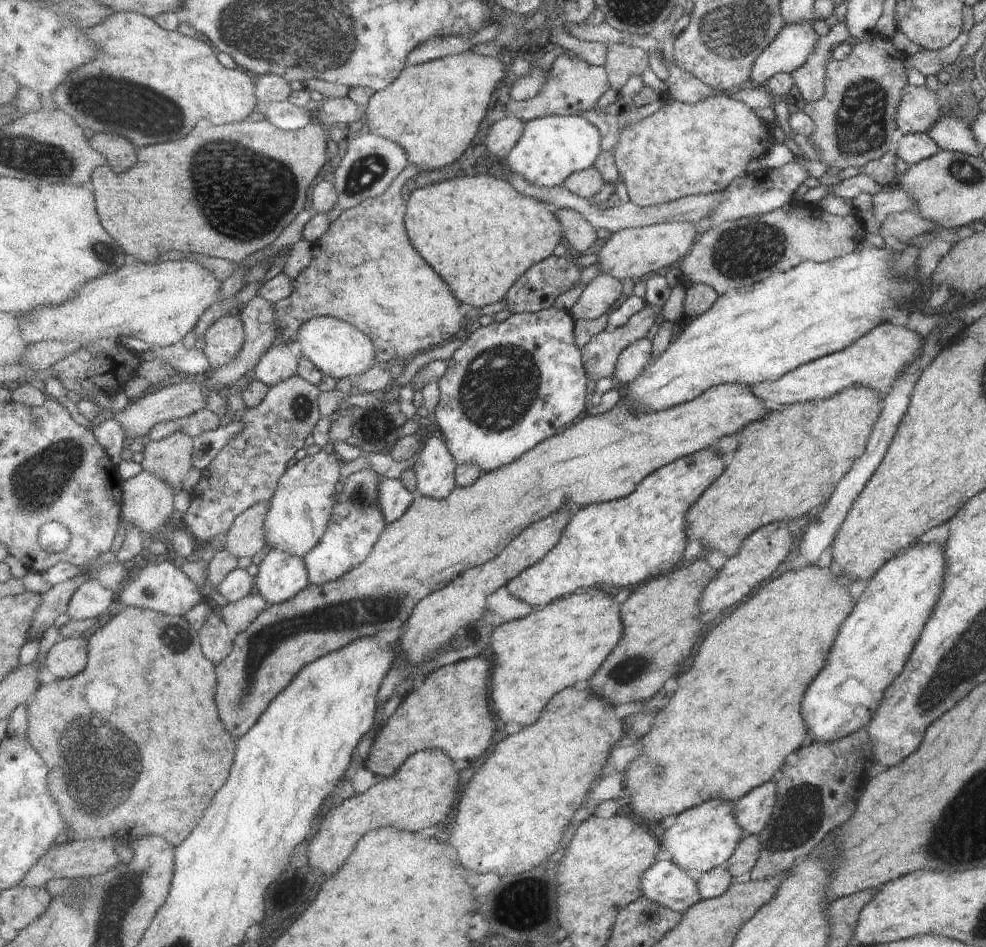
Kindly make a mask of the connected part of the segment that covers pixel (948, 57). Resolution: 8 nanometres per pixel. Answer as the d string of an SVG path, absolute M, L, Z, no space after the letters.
M962 32L948 47L928 51L922 50L912 55L907 55L902 61L905 70L917 70L921 76L934 75L943 69L952 70L952 63L959 58L959 50L967 44L969 33Z

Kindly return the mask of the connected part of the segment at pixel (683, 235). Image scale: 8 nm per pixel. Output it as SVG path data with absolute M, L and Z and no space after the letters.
M666 222L613 233L599 254L599 270L617 280L629 278L639 281L647 273L669 268L671 264L677 264L681 258L685 258L697 242L702 229L702 224L692 222Z

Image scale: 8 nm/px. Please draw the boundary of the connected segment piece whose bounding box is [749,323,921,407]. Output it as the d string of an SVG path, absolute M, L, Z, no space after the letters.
M883 323L875 326L871 332L861 336L845 350L802 364L796 369L786 372L777 380L752 384L749 392L755 398L759 398L761 402L772 407L791 406L791 404L811 400L825 400L825 398L831 398L833 394L837 394L843 387L855 386L855 384L865 386L883 397L889 392L895 376L907 364L911 364L919 352L921 352L920 336L905 327Z

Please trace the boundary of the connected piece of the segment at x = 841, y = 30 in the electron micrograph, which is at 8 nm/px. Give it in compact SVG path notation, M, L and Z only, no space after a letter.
M844 22L835 24L824 36L817 38L813 52L797 70L790 73L792 84L799 90L803 102L819 100L824 91L825 66L831 58L830 52L839 43L850 42Z

